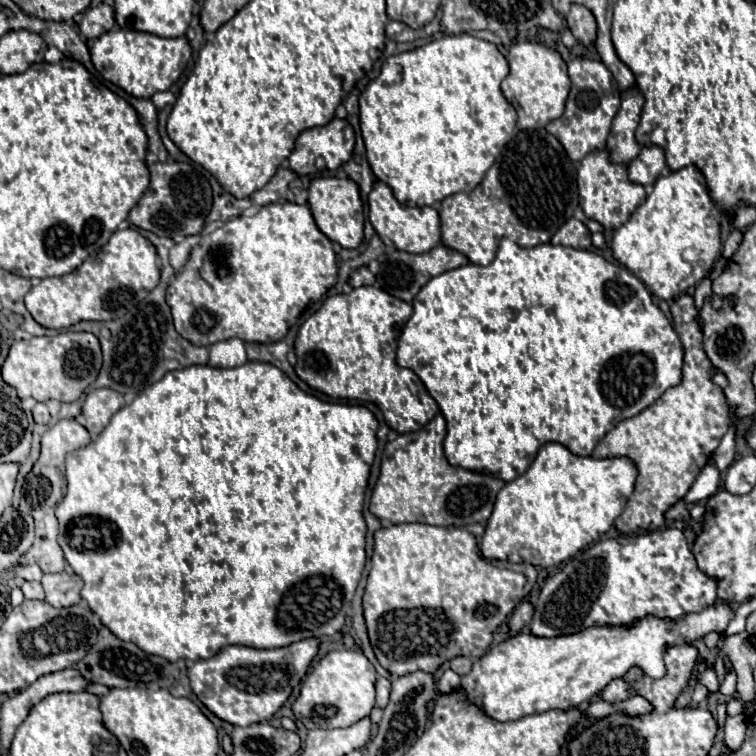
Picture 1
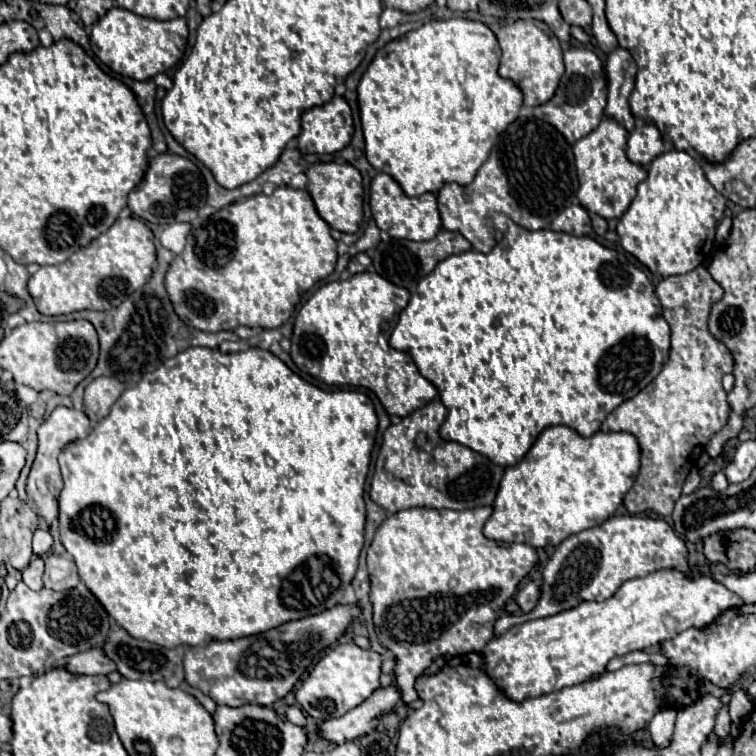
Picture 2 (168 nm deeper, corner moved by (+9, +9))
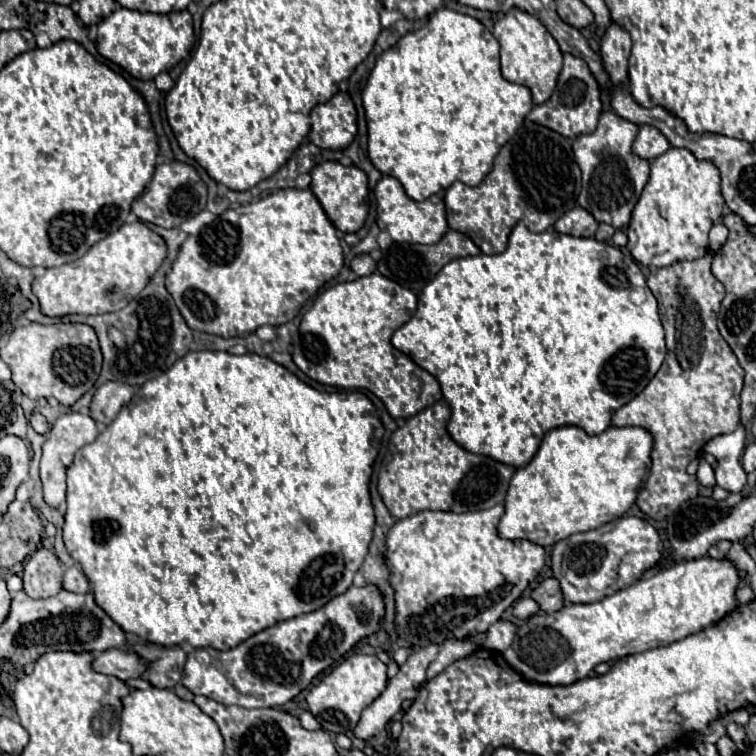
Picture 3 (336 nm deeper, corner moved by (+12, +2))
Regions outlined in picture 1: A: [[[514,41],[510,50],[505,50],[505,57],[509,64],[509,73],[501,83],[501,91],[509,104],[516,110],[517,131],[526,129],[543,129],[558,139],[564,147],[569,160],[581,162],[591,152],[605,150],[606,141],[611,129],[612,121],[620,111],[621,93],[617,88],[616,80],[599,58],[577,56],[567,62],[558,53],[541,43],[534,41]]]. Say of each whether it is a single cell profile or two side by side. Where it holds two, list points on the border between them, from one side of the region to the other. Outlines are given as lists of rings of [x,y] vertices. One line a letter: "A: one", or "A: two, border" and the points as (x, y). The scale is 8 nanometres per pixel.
A: two, border (568, 62), (566, 73), (570, 87), (563, 112), (560, 117), (552, 119), (543, 127)

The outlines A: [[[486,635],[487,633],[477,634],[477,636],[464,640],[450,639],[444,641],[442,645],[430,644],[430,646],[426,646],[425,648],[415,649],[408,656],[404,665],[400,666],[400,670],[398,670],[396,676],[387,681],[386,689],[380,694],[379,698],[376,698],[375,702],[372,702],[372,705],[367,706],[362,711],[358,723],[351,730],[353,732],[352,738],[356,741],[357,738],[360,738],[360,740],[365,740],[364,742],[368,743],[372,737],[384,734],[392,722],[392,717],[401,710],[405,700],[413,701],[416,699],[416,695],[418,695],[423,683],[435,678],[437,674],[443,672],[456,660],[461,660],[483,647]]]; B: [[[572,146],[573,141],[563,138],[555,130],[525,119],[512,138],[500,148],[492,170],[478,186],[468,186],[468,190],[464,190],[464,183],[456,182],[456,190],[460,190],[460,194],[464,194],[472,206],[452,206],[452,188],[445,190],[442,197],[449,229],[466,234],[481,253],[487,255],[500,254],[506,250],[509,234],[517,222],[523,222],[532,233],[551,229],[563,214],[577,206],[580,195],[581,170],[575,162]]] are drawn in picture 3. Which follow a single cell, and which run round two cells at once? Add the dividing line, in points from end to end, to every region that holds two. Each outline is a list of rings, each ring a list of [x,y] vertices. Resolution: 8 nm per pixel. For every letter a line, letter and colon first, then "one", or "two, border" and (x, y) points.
A: one
B: one

